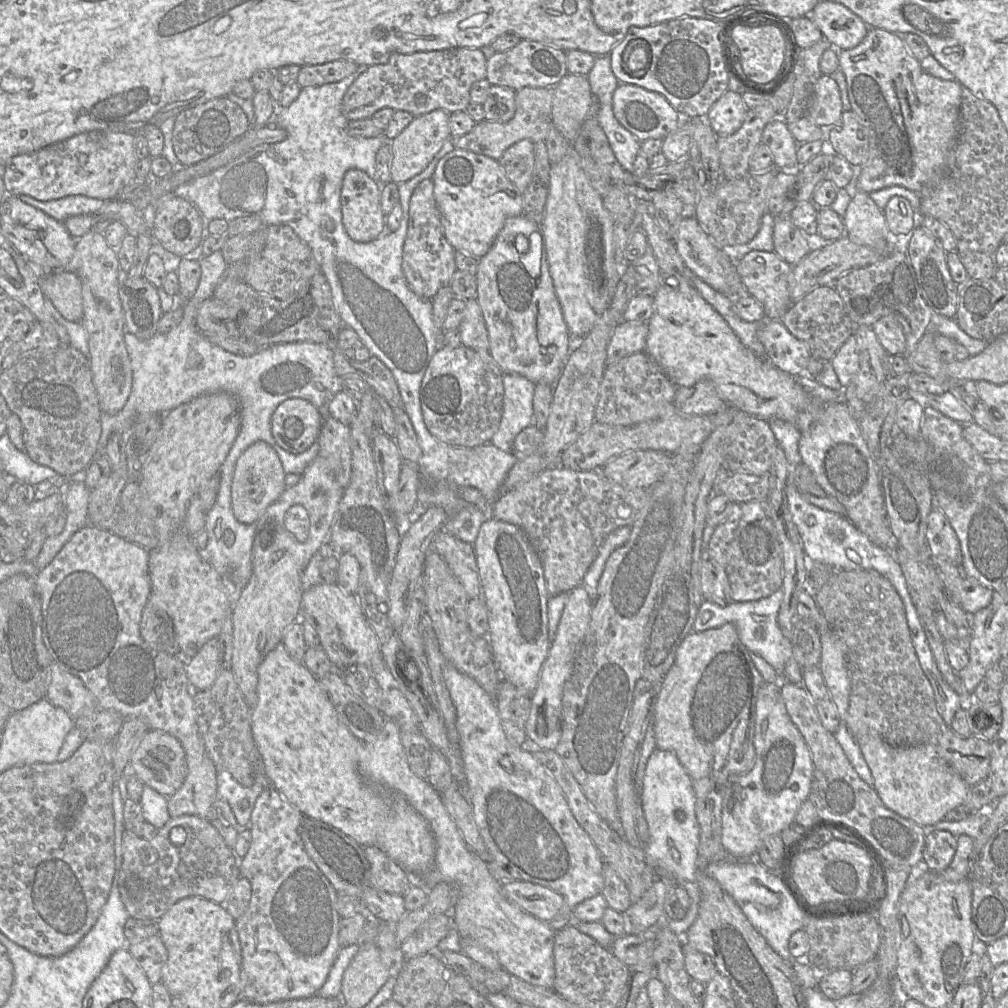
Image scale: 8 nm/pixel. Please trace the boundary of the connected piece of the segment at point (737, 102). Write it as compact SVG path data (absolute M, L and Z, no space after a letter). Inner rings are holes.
M727 90L709 110L707 122L718 137L728 136L742 126L747 110L741 94Z

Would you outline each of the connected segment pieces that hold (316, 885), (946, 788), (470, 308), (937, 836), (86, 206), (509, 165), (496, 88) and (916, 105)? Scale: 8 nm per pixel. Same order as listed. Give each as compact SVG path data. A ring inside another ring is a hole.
M271 785L261 792L255 802L249 822L250 847L239 860L240 877L247 879L252 889L246 912L235 920L242 949L240 1000L265 1005L318 994L342 948L339 943L341 918L336 910L338 894L303 846L299 834L302 816Z
M879 736L857 739L861 753L874 780L873 788L883 804L916 824L931 827L954 808L965 804L970 787L960 775L928 744L894 747Z
M476 298L466 301L464 317L458 329L463 346L489 350L488 332Z
M946 830L926 832L923 860L932 872L942 872L951 863L957 849L957 837Z
M20 195L19 198L59 222L72 216L94 213L105 203L104 200L84 195L70 195L49 201L36 200L28 195Z
M522 139L510 146L498 161L506 177L522 194L531 181L535 164L535 143Z
M491 85L482 105L485 119L507 122L515 114L516 91L508 86Z
M869 28L867 35L856 47L839 50L839 66L839 69L844 73L846 78L848 97L852 107L851 110L860 119L869 138L869 157L866 163L862 167L854 167L857 170L857 190L869 194L890 186L902 186L919 193L929 181L938 181L949 168L949 159L958 139L963 86L955 79L951 81L942 80L928 74L922 68L920 62L910 53L899 34L881 28Z

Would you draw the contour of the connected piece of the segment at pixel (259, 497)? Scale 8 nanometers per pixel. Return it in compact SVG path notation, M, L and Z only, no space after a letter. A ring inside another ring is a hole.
M257 441L238 458L231 486L231 504L235 518L243 524L255 524L268 506L285 491L285 475L278 454L268 443Z

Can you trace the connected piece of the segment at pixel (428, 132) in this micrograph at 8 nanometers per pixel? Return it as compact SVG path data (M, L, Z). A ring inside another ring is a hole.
M442 109L415 117L413 121L393 140L391 140L391 182L402 184L422 173L443 144L451 138L449 128L450 114Z

